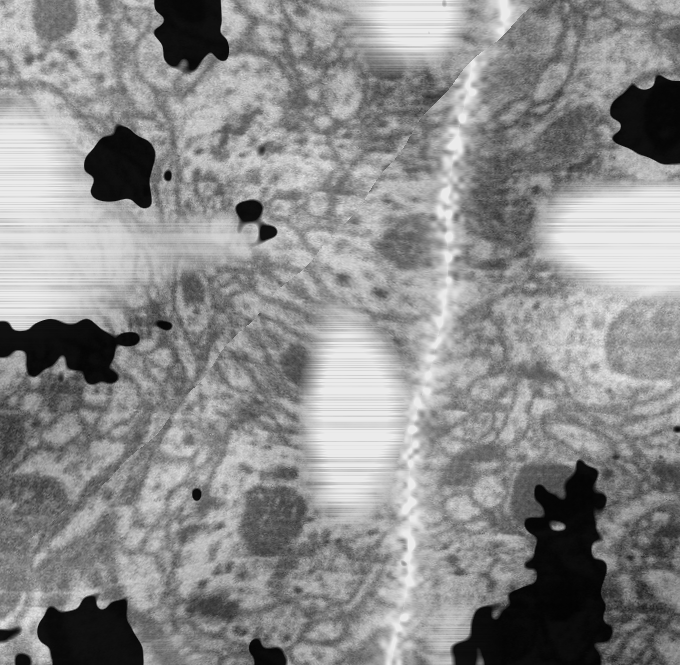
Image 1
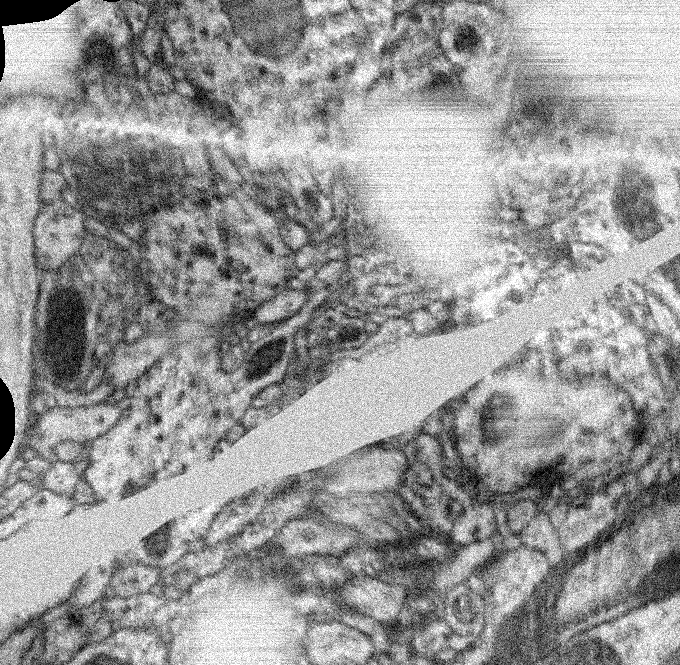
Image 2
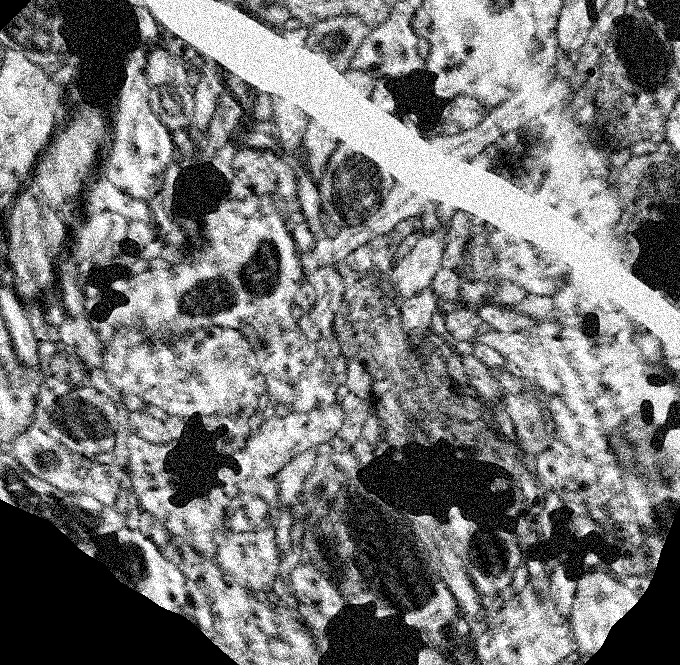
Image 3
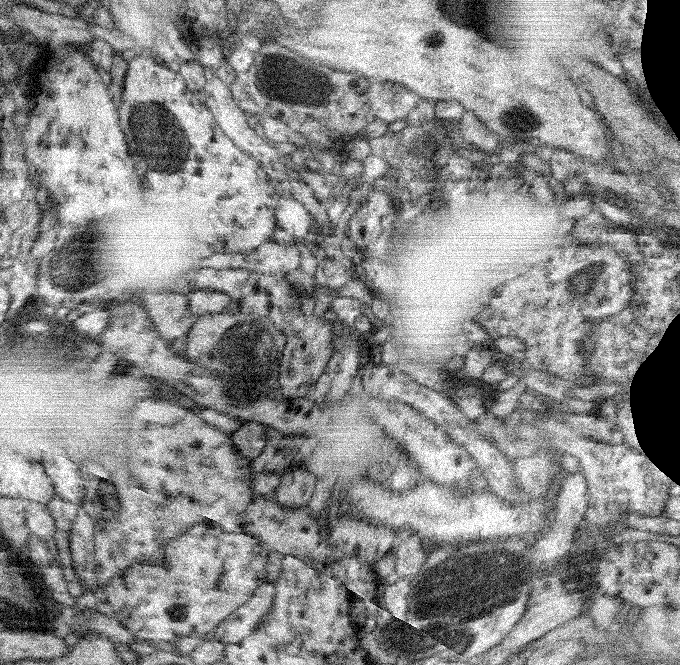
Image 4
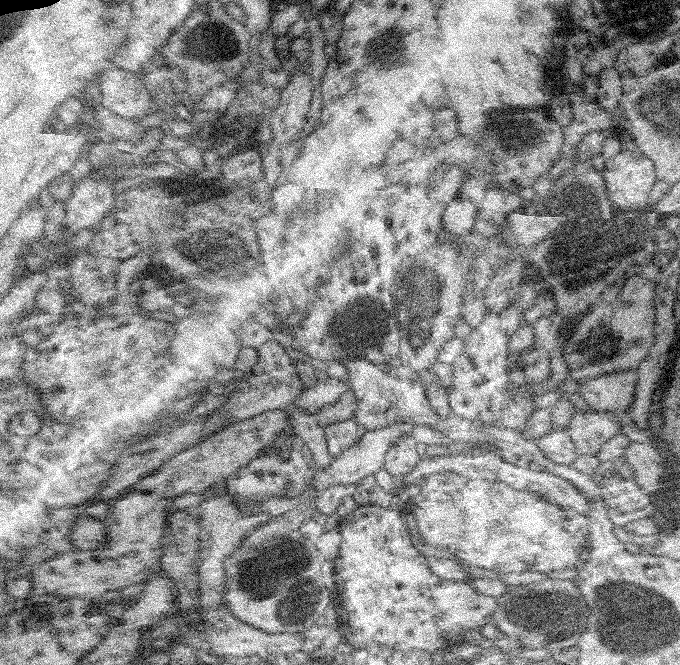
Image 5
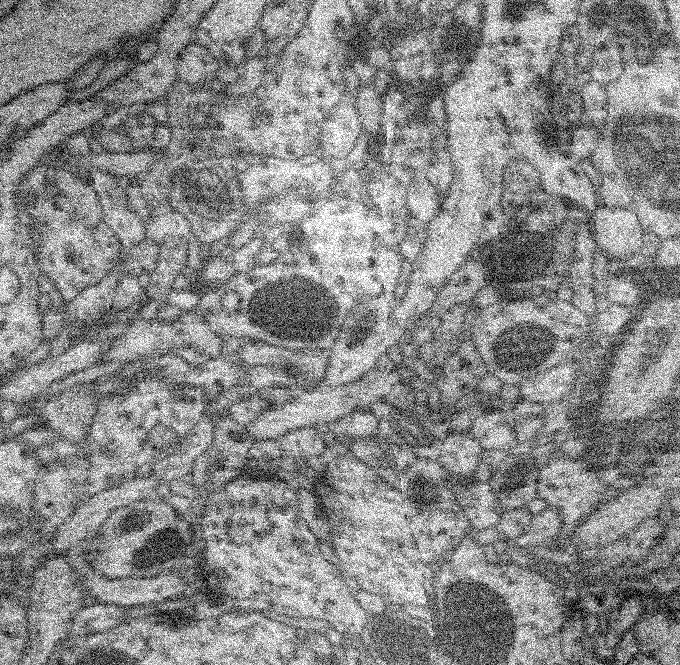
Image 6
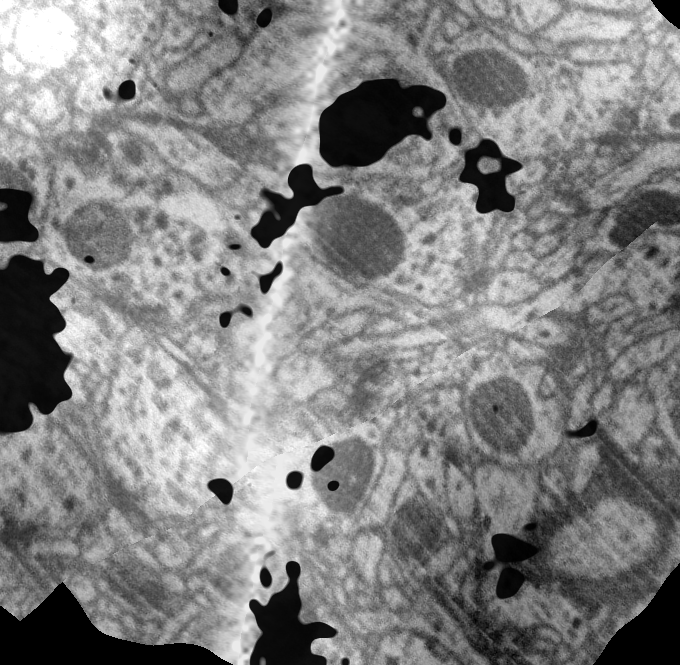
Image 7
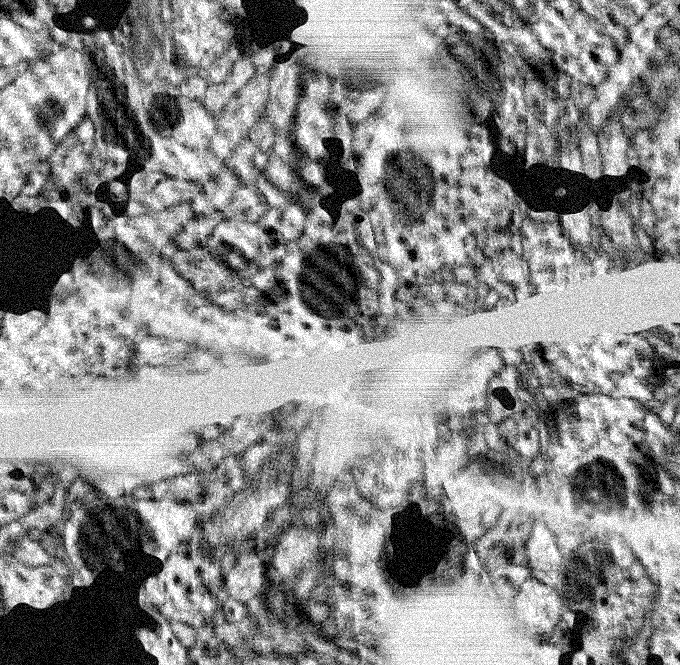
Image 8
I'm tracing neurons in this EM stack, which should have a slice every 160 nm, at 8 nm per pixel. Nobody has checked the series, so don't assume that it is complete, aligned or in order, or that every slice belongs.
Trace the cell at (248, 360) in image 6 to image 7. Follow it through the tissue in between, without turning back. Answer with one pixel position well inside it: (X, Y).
(330, 297)

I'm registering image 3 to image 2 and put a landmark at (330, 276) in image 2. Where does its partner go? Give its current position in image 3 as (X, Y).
(416, 290)

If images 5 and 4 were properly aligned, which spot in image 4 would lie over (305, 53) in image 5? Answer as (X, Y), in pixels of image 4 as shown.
(215, 106)

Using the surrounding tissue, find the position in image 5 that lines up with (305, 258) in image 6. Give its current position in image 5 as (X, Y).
(349, 262)

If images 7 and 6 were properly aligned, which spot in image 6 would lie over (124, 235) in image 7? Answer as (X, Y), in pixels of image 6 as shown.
(109, 443)

